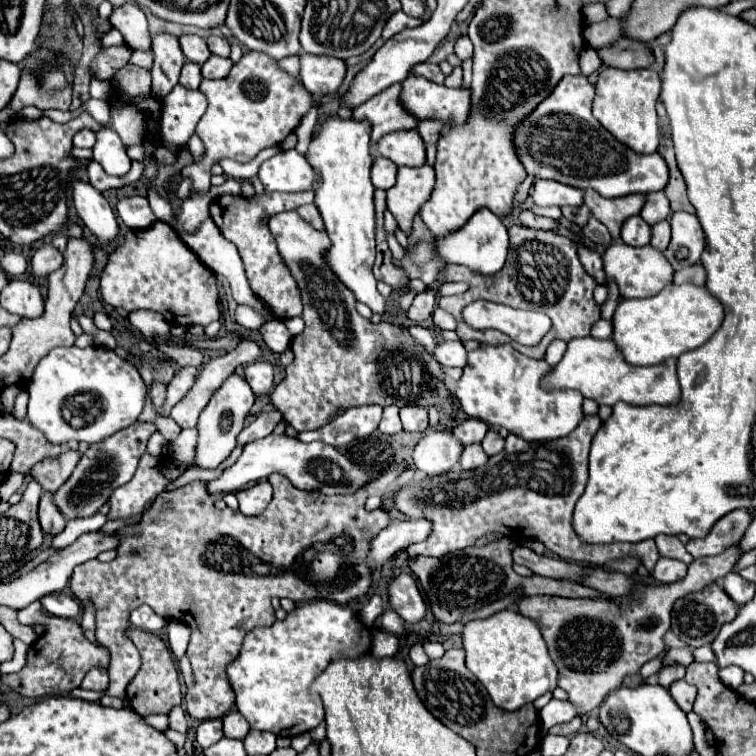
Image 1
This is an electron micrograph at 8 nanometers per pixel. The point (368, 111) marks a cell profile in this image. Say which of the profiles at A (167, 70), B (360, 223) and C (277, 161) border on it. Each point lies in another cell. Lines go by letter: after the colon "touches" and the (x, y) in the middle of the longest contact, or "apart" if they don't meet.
A: apart
B: touches (369, 131)
C: apart

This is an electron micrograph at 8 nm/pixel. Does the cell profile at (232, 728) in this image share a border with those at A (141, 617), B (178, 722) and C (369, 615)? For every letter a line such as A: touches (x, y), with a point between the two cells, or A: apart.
A: apart
B: apart
C: apart

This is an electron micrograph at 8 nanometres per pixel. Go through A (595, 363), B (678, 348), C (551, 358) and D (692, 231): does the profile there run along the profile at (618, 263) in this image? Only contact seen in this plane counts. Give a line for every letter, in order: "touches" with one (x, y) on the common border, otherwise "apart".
A: apart
B: touches (647, 297)
C: apart
D: touches (669, 262)

